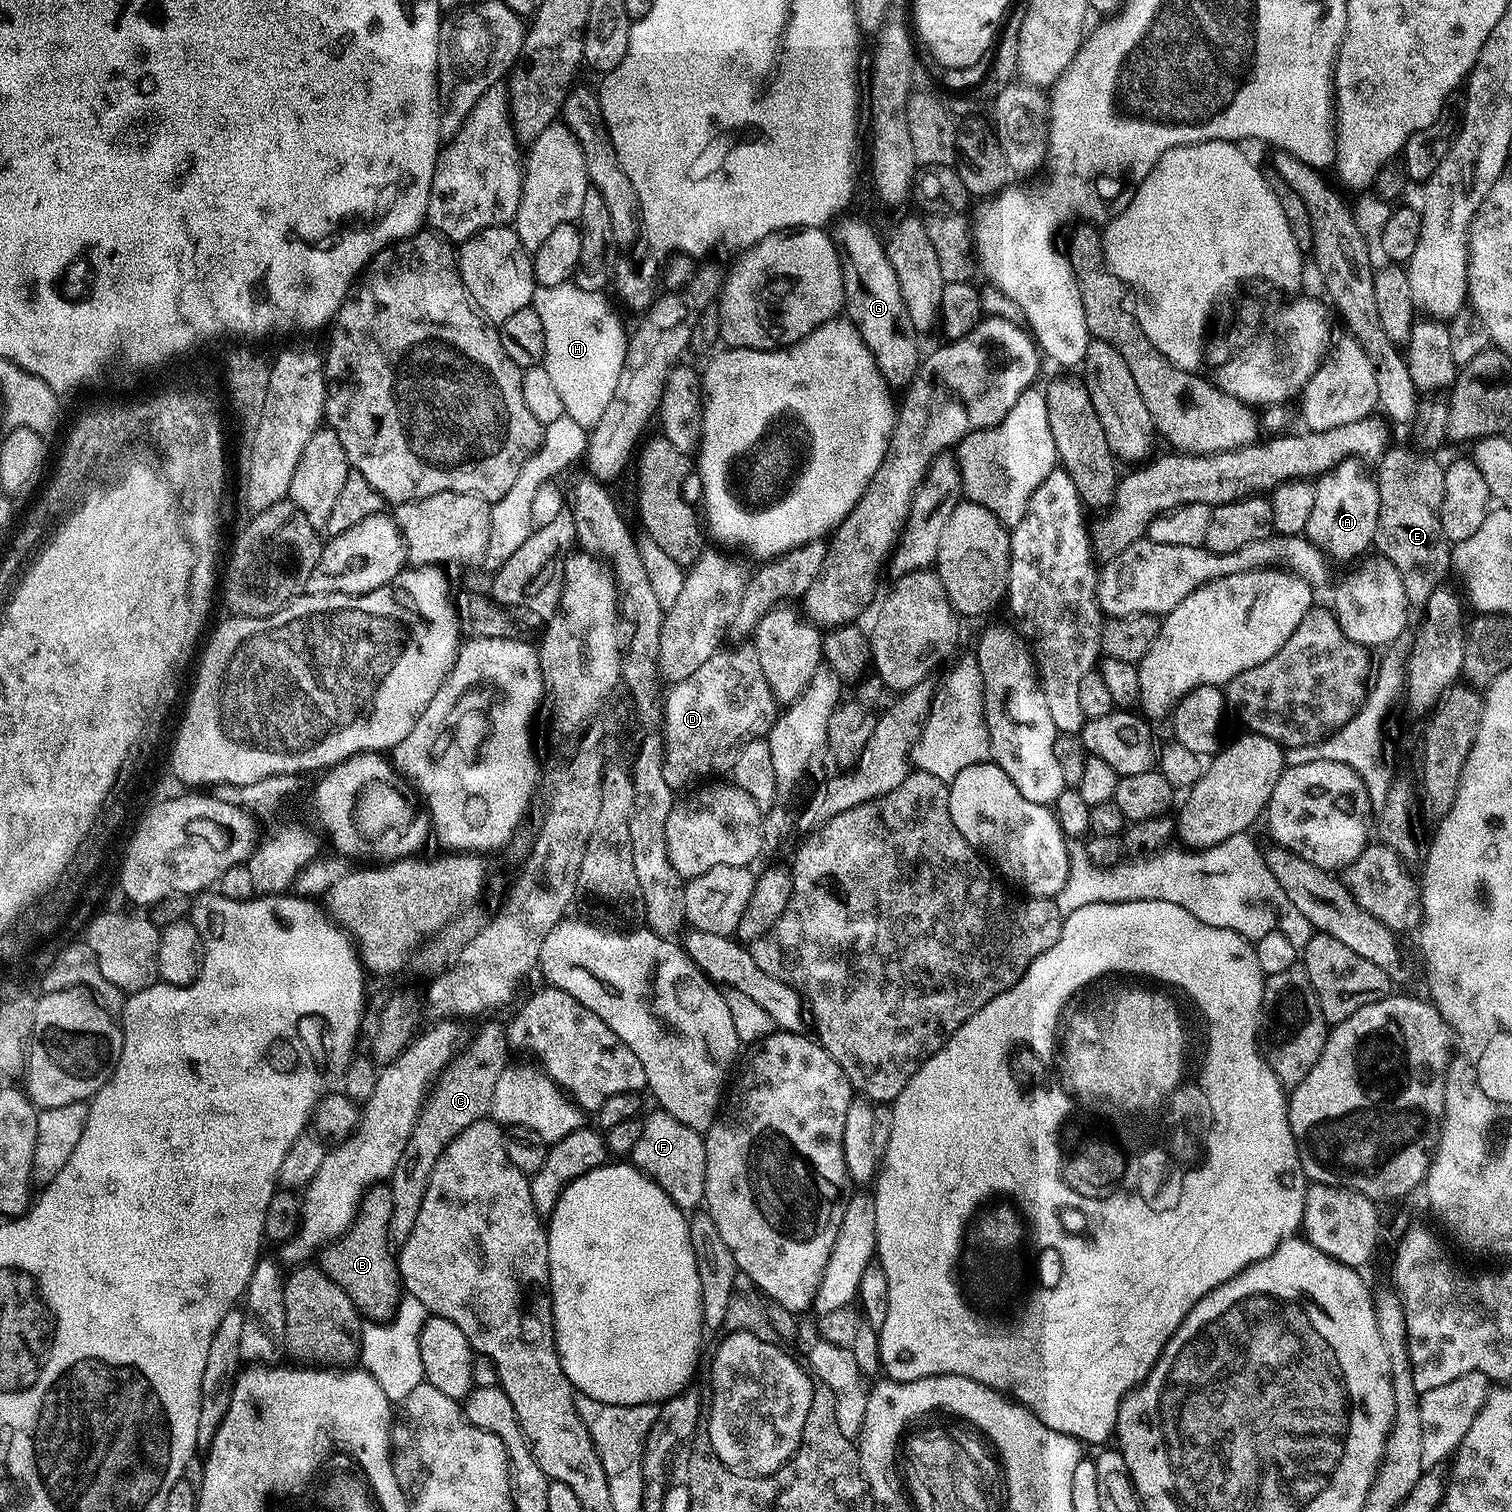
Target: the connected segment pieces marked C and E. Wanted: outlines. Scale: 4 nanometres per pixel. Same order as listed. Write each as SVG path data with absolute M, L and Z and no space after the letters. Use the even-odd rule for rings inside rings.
M503 1027L486 1029L472 1048L464 1054L462 1052L445 1069L444 1076L425 1101L418 1122L406 1142L406 1150L402 1150L402 1158L398 1158L398 1166L394 1166L390 1177L394 1210L390 1210L388 1239L393 1245L402 1245L406 1238L410 1238L410 1230L414 1230L414 1222L418 1219L418 1210L422 1210L422 1198L426 1194L430 1174L446 1146L454 1142L466 1126L474 1126L474 1122L485 1119L491 1113L495 1086L499 1076L509 1067L506 1060L509 1046Z
M1389 447L1378 461L1380 469L1374 472L1376 484L1380 487L1380 509L1378 510L1378 530L1374 541L1375 551L1380 551L1385 561L1398 570L1402 586L1406 590L1409 605L1423 606L1434 594L1436 588L1445 583L1444 575L1453 567L1449 540L1444 536L1440 521L1440 507L1444 501L1444 469L1432 456L1415 452L1412 448Z

